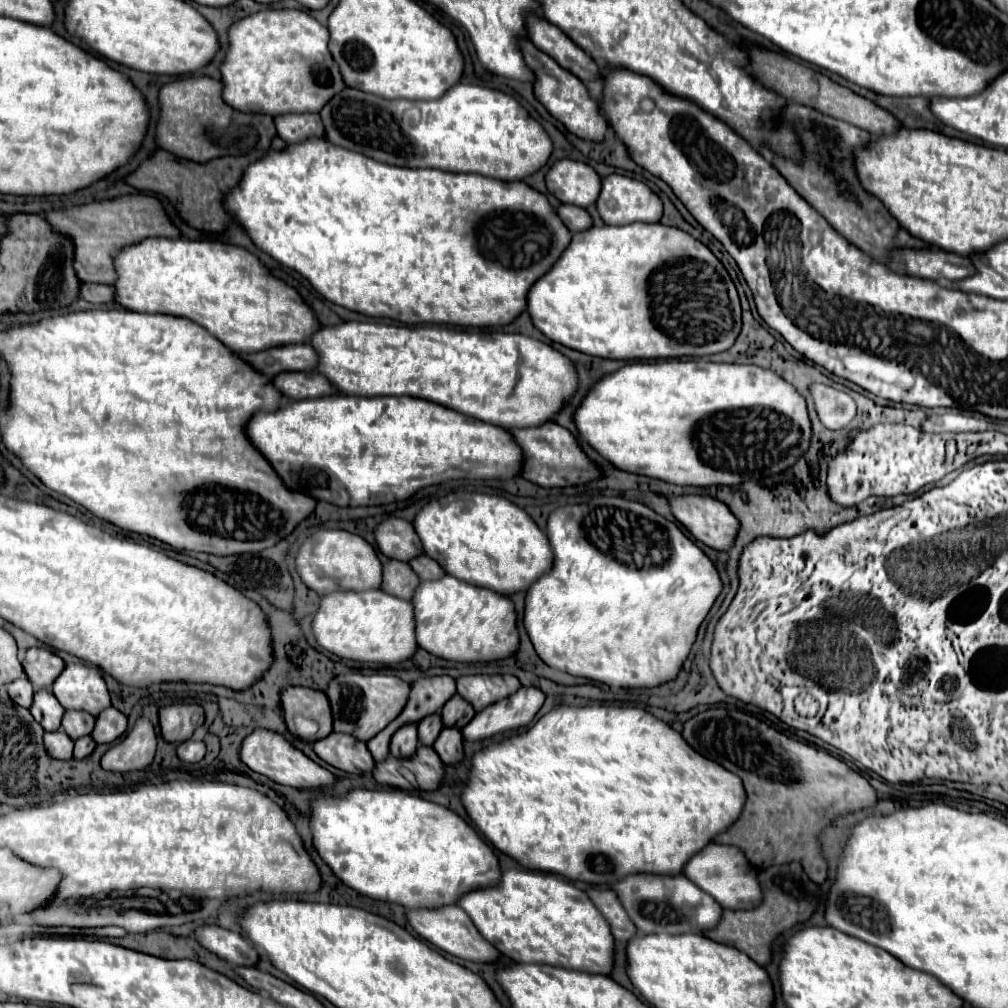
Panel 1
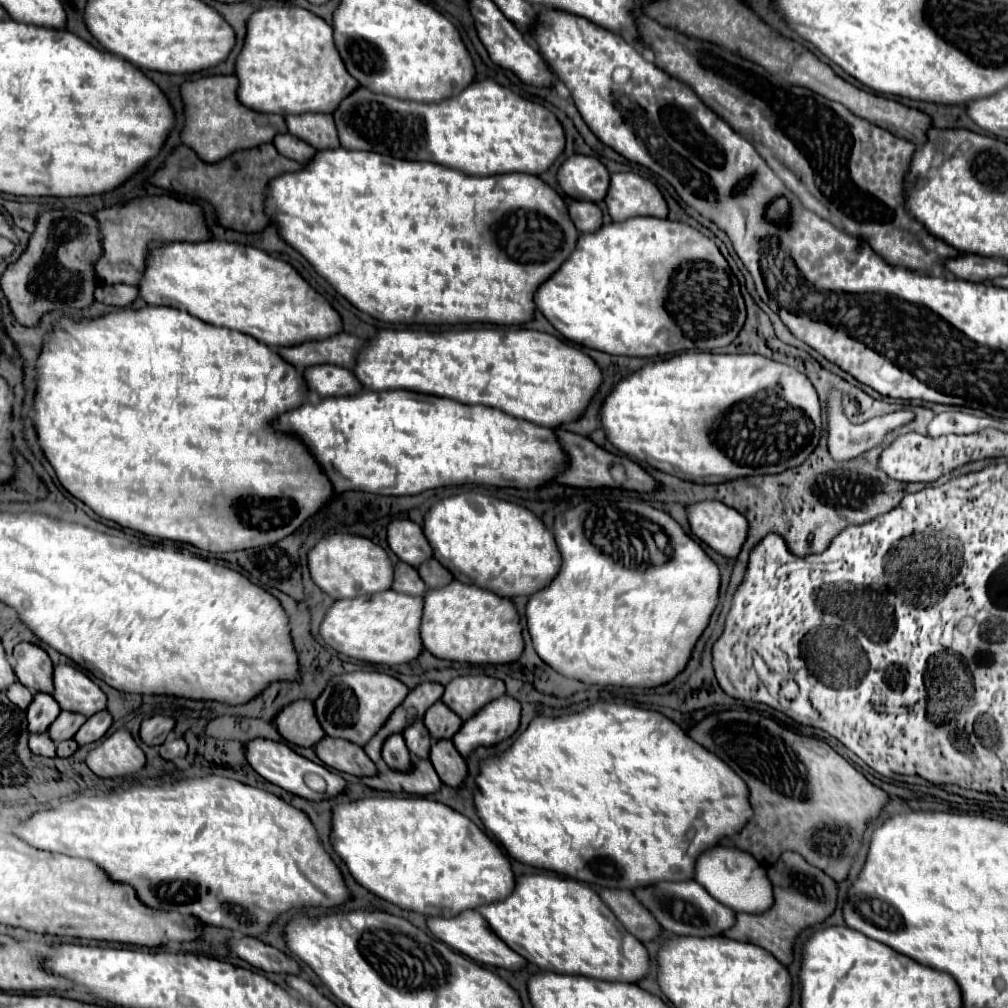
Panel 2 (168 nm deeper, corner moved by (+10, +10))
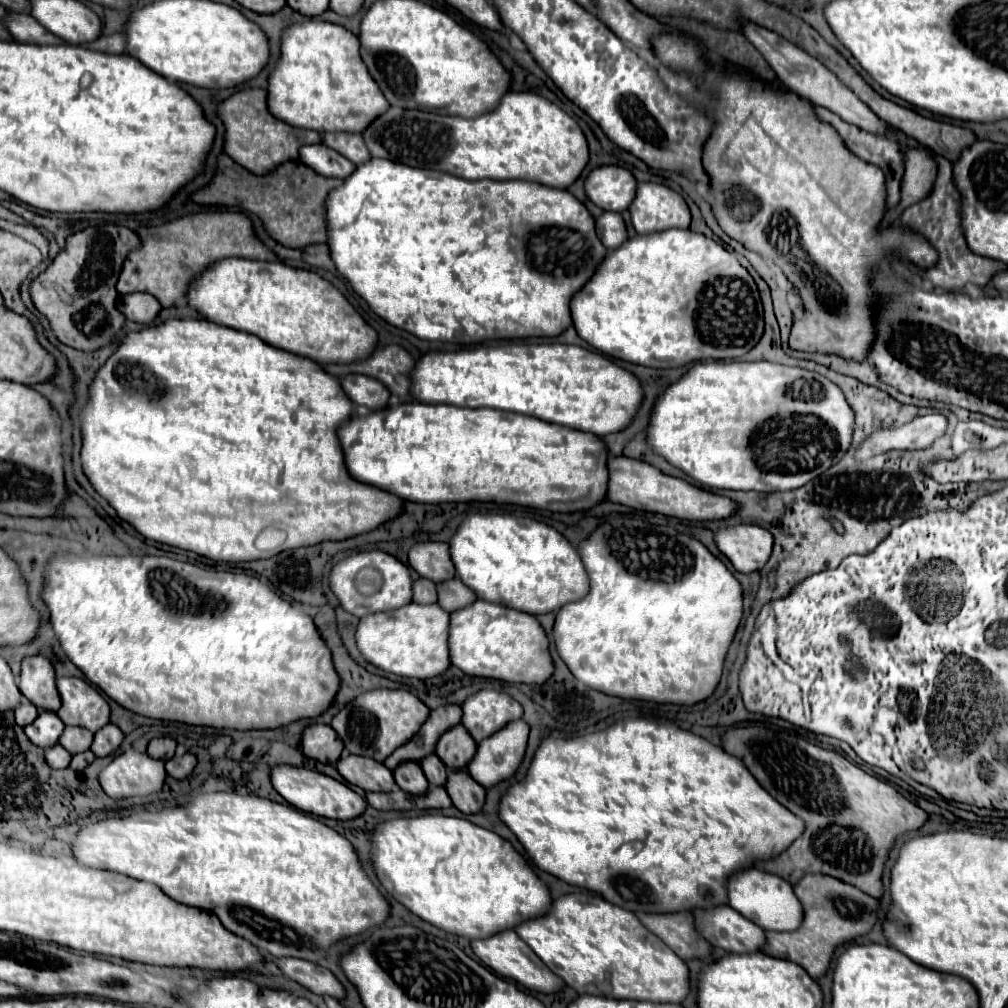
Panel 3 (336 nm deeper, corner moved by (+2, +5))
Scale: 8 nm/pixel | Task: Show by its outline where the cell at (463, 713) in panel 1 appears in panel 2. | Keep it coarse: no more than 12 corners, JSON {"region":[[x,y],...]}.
{"region":[[443,701],[423,721],[433,739],[451,739],[463,723]]}

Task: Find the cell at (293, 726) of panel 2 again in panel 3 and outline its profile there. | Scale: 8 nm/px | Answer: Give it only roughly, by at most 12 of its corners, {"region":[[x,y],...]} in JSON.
{"region":[[315,724],[303,732],[303,754],[335,764],[343,742],[331,726]]}

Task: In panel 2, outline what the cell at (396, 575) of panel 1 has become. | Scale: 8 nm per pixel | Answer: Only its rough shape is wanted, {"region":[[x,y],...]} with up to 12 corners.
{"region":[[399,561],[391,589],[405,595],[427,591],[417,569]]}

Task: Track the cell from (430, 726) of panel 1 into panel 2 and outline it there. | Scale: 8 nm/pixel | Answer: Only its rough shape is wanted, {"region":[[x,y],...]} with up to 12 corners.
{"region":[[415,721],[403,731],[409,751],[429,757],[431,737],[423,721]]}

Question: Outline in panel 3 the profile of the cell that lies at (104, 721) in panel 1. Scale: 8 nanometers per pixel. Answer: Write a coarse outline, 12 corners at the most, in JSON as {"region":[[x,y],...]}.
{"region":[[107,724],[95,734],[93,754],[113,754],[125,734]]}

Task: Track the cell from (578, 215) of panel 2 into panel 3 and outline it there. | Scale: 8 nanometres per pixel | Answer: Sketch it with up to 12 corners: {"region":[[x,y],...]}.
{"region":[[621,214],[597,218],[597,236],[607,250],[627,238]]}

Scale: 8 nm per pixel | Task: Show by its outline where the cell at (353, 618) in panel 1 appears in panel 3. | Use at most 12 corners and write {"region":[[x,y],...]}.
{"region":[[407,604],[367,614],[355,640],[407,678],[447,672],[449,612]]}

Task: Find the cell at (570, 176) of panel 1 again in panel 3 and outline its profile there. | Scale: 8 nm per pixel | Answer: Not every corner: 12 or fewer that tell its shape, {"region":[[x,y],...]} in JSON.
{"region":[[599,166],[585,180],[593,204],[623,212],[637,192],[621,166]]}

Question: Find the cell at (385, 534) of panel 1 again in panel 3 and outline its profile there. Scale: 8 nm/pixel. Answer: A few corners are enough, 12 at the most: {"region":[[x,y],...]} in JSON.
{"region":[[421,542],[411,566],[433,582],[455,578],[449,544]]}

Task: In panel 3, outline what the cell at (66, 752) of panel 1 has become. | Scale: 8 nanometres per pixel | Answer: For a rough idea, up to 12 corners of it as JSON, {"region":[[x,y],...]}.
{"region":[[63,746],[45,750],[51,768],[67,768],[71,754]]}

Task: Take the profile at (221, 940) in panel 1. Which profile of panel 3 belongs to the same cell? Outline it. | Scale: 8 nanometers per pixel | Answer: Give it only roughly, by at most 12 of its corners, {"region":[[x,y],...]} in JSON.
{"region":[[279,958],[277,966],[291,980],[319,996],[345,1000],[343,984],[331,970]]}

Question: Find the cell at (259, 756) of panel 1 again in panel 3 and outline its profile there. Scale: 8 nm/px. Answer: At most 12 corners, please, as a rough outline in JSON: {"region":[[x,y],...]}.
{"region":[[273,766],[275,790],[295,808],[353,820],[367,802],[305,768]]}

